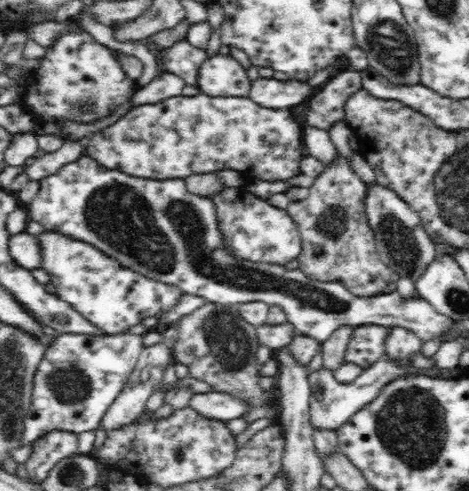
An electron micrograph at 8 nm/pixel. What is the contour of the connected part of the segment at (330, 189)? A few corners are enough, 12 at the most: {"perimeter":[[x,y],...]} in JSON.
{"perimeter":[[338,155],[286,209],[300,271],[358,297],[392,275],[365,212]]}

